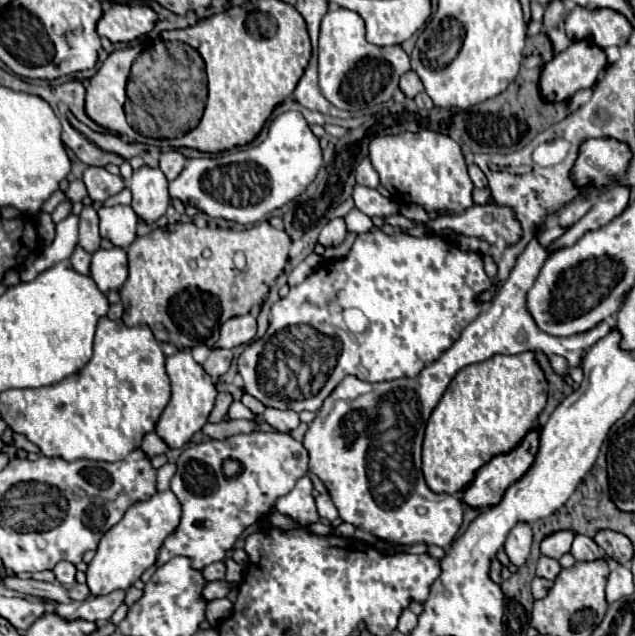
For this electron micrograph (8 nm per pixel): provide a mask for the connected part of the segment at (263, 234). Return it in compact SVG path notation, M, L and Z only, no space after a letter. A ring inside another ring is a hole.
M199 212L192 219L179 221L170 227L156 227L152 233L134 239L134 243L128 247L130 277L120 289L122 305L126 311L122 321L126 325L148 325L158 341L174 343L178 349L192 349L200 343L214 347L220 335L220 327L226 319L246 315L256 303L266 297L272 281L282 273L288 261L290 237L286 235L286 231L274 229L268 221L247 227L219 219L218 227L218 223L211 219ZM236 251L246 253L244 271L238 271L234 267L232 259Z

